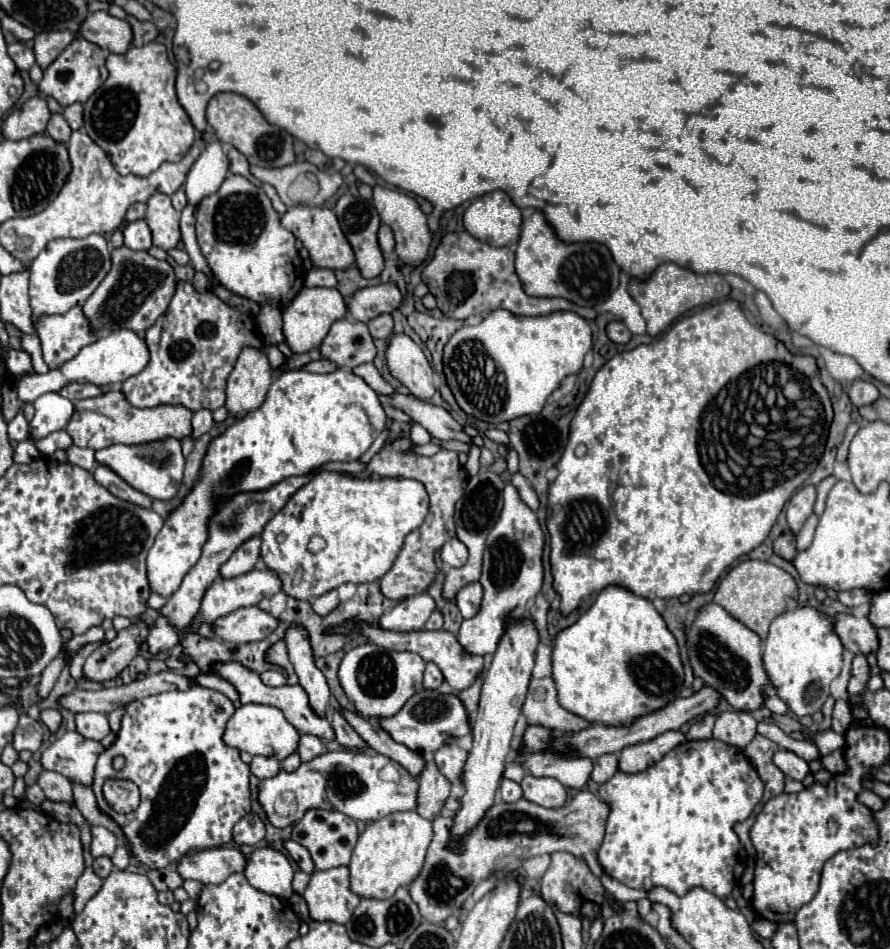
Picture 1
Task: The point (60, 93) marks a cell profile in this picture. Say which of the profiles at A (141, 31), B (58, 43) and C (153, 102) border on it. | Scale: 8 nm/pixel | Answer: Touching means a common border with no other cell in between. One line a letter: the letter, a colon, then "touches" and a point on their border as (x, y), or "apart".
A: apart
B: touches (60, 53)
C: touches (102, 83)

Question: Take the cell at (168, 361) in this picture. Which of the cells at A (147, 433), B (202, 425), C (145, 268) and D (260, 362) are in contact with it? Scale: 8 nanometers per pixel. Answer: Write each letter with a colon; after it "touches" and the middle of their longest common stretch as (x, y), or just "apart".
A: touches (152, 406)
B: touches (204, 408)
C: touches (166, 309)
D: touches (234, 365)

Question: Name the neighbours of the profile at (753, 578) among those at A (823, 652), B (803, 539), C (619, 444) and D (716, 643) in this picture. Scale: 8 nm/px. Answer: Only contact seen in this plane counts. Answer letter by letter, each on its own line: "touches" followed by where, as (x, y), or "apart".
A: touches (773, 620)
B: apart
C: touches (725, 572)
D: touches (738, 620)

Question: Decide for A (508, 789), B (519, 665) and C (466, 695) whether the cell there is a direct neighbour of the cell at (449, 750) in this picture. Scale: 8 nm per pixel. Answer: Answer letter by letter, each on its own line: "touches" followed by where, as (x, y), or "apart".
A: apart
B: touches (463, 767)
C: apart

